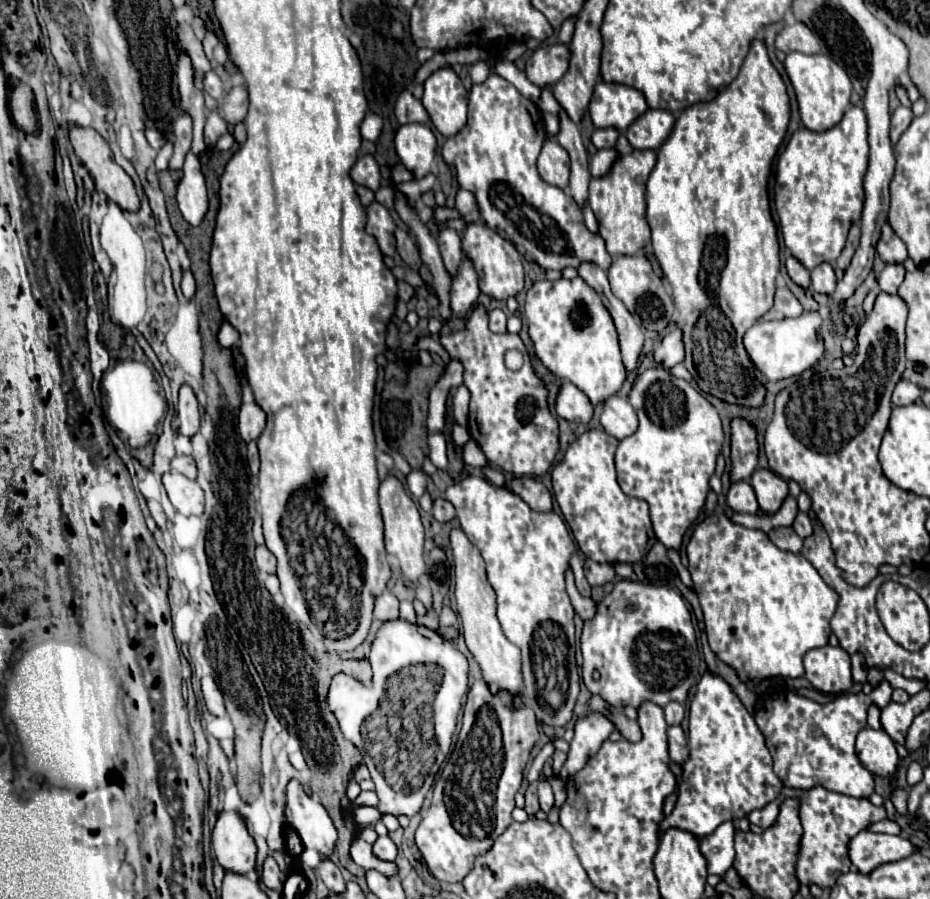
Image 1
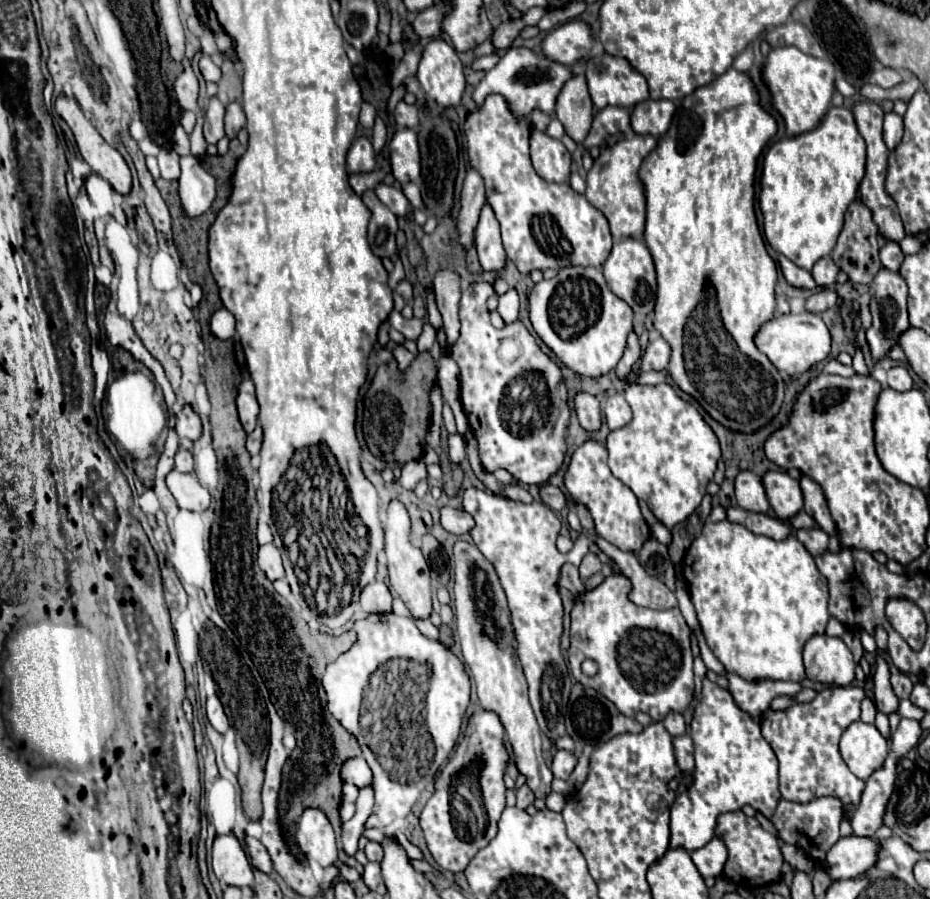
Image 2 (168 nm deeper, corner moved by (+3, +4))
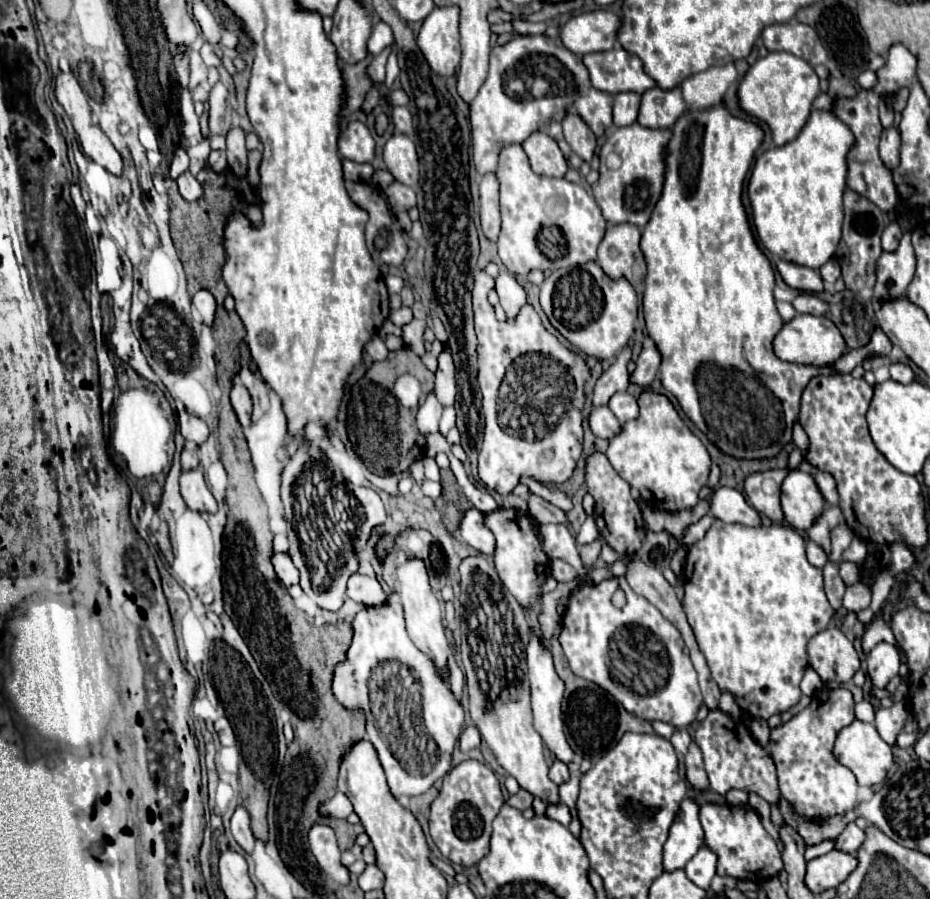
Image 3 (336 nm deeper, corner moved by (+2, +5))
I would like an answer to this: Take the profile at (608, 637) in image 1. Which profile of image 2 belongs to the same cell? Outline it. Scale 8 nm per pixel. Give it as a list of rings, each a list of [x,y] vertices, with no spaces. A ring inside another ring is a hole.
[[[617,573],[607,577],[595,591],[587,591],[575,599],[575,607],[571,611],[571,647],[569,647],[569,667],[573,677],[583,685],[591,687],[597,693],[605,695],[615,707],[633,717],[637,711],[651,715],[661,721],[669,711],[683,713],[693,699],[693,651],[691,651],[691,629],[687,627],[681,611],[677,607],[655,611],[647,607],[633,605],[627,595],[631,591],[631,581]],[[583,659],[595,659],[599,663],[599,673],[595,677],[585,677],[581,673]]]

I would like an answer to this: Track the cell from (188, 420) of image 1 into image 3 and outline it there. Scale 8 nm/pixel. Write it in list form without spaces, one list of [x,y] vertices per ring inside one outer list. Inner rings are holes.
[[[186,410],[178,412],[178,426],[180,426],[180,434],[184,436],[184,440],[192,440],[196,444],[202,444],[210,434],[208,424],[202,418],[188,414]]]

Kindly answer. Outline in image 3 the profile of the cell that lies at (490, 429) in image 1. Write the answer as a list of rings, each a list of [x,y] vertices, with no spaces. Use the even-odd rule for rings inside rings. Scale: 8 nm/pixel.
[[[486,272],[474,274],[474,324],[478,336],[478,384],[482,390],[482,410],[484,410],[484,444],[478,456],[480,480],[498,494],[510,494],[520,476],[528,476],[540,482],[562,484],[566,482],[578,458],[582,456],[582,408],[586,402],[584,382],[590,370],[580,354],[574,354],[564,344],[558,342],[544,326],[536,310],[526,304],[514,322],[500,322],[488,302],[488,293],[495,287],[495,279]]]

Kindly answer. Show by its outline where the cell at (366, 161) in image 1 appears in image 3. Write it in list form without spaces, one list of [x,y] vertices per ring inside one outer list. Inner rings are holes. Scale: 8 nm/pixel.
[[[350,122],[348,128],[338,138],[338,152],[342,158],[354,162],[372,162],[374,158],[374,138],[366,124]]]

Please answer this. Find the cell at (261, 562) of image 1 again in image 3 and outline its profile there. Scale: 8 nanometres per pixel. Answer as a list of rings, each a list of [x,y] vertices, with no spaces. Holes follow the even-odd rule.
[[[280,552],[274,554],[274,570],[276,570],[280,582],[286,584],[286,586],[298,584],[298,580],[300,580],[298,568],[294,566],[294,562],[286,554],[280,554]]]

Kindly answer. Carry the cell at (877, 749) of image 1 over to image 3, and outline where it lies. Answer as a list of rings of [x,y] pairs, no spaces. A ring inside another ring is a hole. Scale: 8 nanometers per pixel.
[[[854,720],[852,724],[844,726],[836,740],[834,740],[834,756],[836,760],[854,772],[858,786],[876,786],[886,778],[886,772],[892,766],[892,748],[878,736],[876,728],[872,724],[864,724],[860,720]]]

